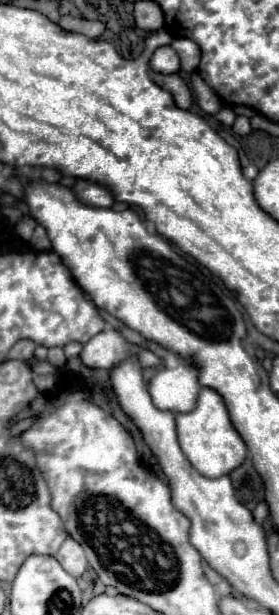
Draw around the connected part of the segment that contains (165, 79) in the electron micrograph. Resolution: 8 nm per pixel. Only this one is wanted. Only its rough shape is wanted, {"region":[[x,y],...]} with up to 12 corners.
{"region":[[151,73],[181,109],[189,109],[193,95],[181,75]]}

